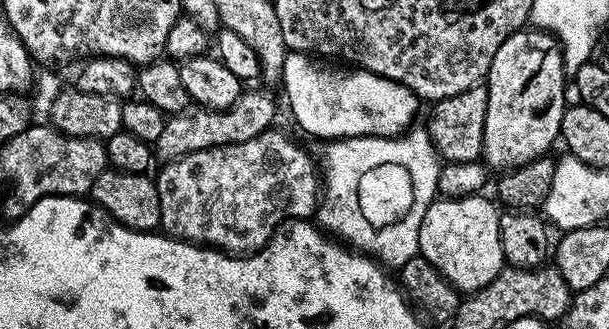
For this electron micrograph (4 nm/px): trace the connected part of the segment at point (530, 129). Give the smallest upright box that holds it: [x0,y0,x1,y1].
[481,28,567,170]

